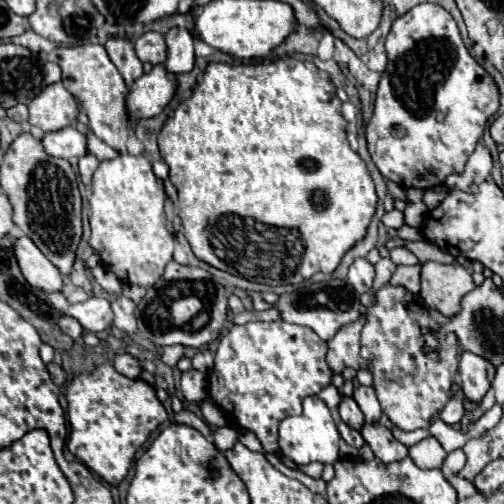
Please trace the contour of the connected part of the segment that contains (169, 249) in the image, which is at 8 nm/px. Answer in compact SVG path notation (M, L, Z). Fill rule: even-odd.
M120 154L112 160L100 162L92 178L90 198L90 246L100 256L102 264L114 272L122 282L154 286L164 266L172 260L174 238L166 230L164 214L164 186L152 172L146 156Z

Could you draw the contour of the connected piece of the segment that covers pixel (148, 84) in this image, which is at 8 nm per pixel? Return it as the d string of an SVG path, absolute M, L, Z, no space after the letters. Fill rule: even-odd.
M154 66L152 72L142 74L130 88L126 98L126 108L130 120L138 122L142 118L158 116L164 106L172 100L176 90L174 76L170 78L164 66Z

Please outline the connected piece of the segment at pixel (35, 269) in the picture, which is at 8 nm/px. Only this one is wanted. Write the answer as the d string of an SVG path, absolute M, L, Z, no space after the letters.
M20 236L14 240L14 256L30 286L42 288L46 292L62 290L64 280L60 270L56 270L56 266L52 266L52 262L44 258L44 254L28 236Z

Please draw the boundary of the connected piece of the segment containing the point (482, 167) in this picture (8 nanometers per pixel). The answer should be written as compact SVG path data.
M478 142L476 150L470 154L466 168L462 174L452 174L446 180L448 188L454 190L462 190L462 192L470 192L474 194L478 190L478 186L488 180L492 174L492 158L490 152L486 150L486 146L482 142Z

